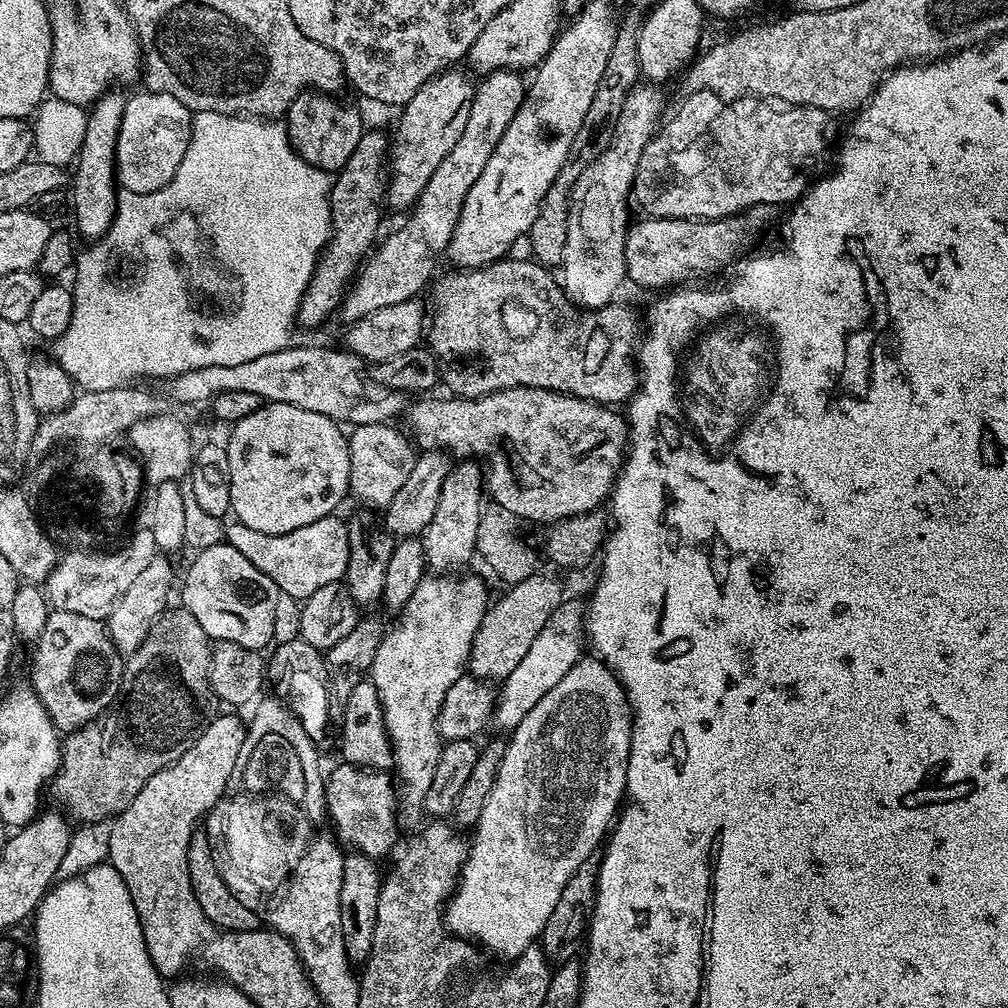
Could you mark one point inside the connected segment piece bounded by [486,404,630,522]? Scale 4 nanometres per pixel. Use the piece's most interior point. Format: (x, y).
(591, 482)

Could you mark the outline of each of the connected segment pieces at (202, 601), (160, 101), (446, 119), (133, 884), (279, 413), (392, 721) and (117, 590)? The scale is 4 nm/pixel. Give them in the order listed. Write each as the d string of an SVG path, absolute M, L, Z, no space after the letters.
M227 542L197 551L192 557L192 565L184 576L182 604L198 618L198 626L213 641L238 642L238 646L257 650L264 650L268 643L271 645L276 632L276 607L282 601L279 586L266 578L246 554L234 550Z
M145 91L134 97L131 95L126 102L116 144L117 183L130 193L153 193L166 186L185 157L188 139L192 136L193 115L192 110L182 105L178 98L165 92Z
M453 66L445 68L443 72L438 73L434 78L430 78L410 98L408 104L403 105L400 116L400 126L394 132L394 139L390 144L390 175L386 180L386 204L387 207L411 209L417 203L434 170L438 170L438 162L450 154L454 142L462 138L462 130L466 130L466 122L470 118L470 106L474 95L473 81L468 81L469 73L467 71L459 72L460 68Z
M217 715L205 732L190 746L190 750L182 754L182 758L154 774L154 778L150 778L150 782L146 782L146 786L138 790L138 798L134 798L134 802L130 802L130 806L115 817L112 824L107 863L111 864L114 870L118 870L122 882L126 882L126 890L130 890L134 910L138 910L146 950L154 967L165 978L179 977L188 957L184 953L186 944L176 944L174 936L164 934L164 930L168 928L156 928L154 916L166 922L168 914L164 914L164 906L160 914L152 912L154 896L150 896L150 880L164 880L164 874L172 872L172 868L178 864L189 866L190 849L193 847L194 833L198 828L196 820L203 821L227 793L228 779L231 778L234 762L238 760L245 731L244 720L240 721L236 716Z
M265 403L250 418L242 418L237 424L231 425L226 441L226 449L229 464L229 478L227 480L229 488L229 502L231 504L231 515L239 523L250 526L250 530L258 530L258 534L290 534L290 530L298 530L302 526L310 526L310 522L318 522L318 518L326 518L337 511L336 507L344 500L344 495L349 495L349 484L351 476L351 456L348 453L349 437L345 429L337 421L326 418L314 410L302 410L298 406L289 404Z
M460 574L425 575L410 600L402 609L400 624L387 629L381 645L378 646L370 671L372 685L380 695L384 707L384 725L388 737L392 739L392 755L395 771L400 771L399 783L408 787L408 792L416 798L423 797L431 789L434 770L437 769L442 739L437 728L437 712L446 698L448 688L454 686L465 675L472 643L484 614L490 607L488 592L476 576L456 576Z
M151 527L140 528L117 552L90 551L86 556L72 556L67 560L67 564L61 567L57 564L56 568L49 574L46 581L46 597L49 605L53 609L70 614L82 614L82 618L94 618L95 620L107 621L115 606L131 585L134 578L138 577L150 560L158 553L156 546L156 534Z

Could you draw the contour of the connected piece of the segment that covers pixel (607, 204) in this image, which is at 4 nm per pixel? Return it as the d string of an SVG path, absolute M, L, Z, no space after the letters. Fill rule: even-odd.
M636 86L629 93L625 100L624 110L620 116L620 120L616 124L615 137L608 146L607 149L596 160L591 161L584 170L581 172L581 176L577 178L576 185L572 192L572 205L569 208L569 229L566 230L566 244L564 250L564 259L562 263L562 270L564 270L564 276L562 275L562 287L564 293L567 294L569 300L573 304L579 306L584 310L591 310L593 308L600 308L603 304L609 303L613 299L612 296L620 288L620 283L625 283L626 280L626 254L624 253L624 247L626 246L626 238L628 237L628 229L630 227L630 219L628 220L628 204L630 208L630 197L632 195L632 176L638 170L638 158L642 158L642 150L648 145L648 141L653 137L657 131L658 123L656 119L660 116L660 111L664 108L664 96L659 92L659 87L650 86L654 88L642 88L643 86Z

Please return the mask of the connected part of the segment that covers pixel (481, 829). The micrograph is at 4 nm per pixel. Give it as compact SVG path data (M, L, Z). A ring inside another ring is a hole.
M582 658L578 661L568 671L566 678L562 678L562 682L558 682L558 686L554 686L554 690L550 690L550 694L546 694L546 698L542 698L542 702L538 702L538 706L534 706L534 710L530 710L530 714L526 714L526 718L522 718L519 726L511 729L512 740L507 741L505 756L497 772L493 789L490 790L489 797L486 798L485 805L482 806L481 817L474 825L476 841L474 839L471 841L468 861L464 863L458 877L455 895L446 905L447 931L483 946L489 953L492 951L497 952L500 956L515 958L523 954L526 949L533 947L541 939L541 932L547 924L547 919L550 918L554 906L558 903L558 898L562 895L562 886L566 886L566 882L570 882L570 874L574 874L574 870L578 870L578 866L582 866L582 862L586 862L586 858L601 847L602 841L625 799L626 770L632 745L632 706L628 702L628 695L624 693L624 686L615 671L609 668L603 660L591 659Z

